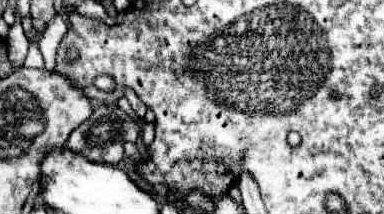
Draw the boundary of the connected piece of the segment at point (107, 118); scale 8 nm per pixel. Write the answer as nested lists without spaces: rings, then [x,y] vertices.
[[[102,104],[98,106],[92,116],[80,124],[68,138],[68,148],[74,154],[80,154],[92,162],[104,162],[104,164],[118,164],[124,158],[124,144],[136,142],[140,136],[140,122],[130,118],[118,104]]]

